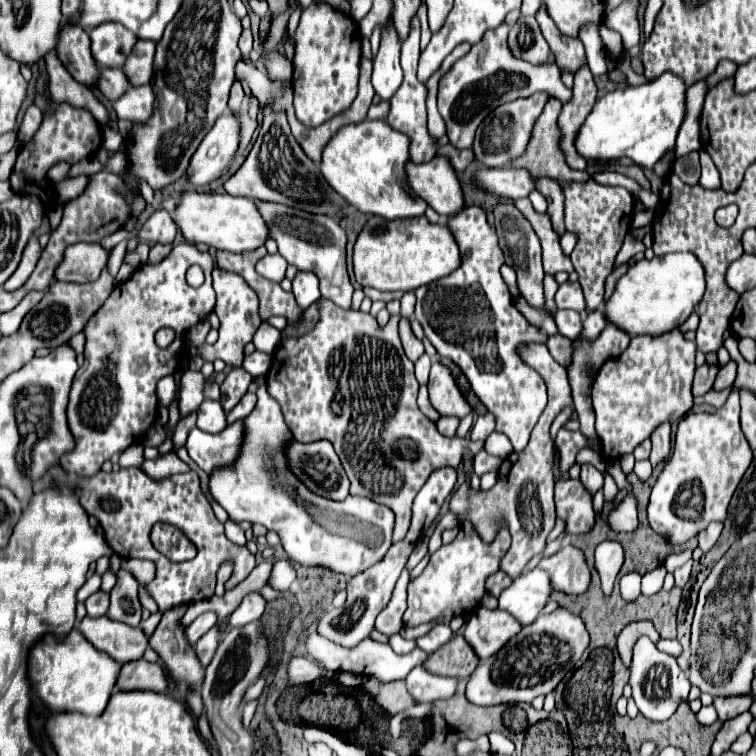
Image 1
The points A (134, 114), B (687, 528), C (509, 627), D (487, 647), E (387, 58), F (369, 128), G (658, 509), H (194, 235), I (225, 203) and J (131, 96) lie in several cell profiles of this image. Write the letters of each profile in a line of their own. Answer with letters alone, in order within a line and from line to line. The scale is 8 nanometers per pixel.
A J
B G
C D
E
F
H I

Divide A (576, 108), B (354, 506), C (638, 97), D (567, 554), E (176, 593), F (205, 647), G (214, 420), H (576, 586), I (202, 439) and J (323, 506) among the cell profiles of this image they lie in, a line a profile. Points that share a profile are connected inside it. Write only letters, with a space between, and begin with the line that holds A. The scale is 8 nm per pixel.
A
B J
C
D H
E
F
G
I

